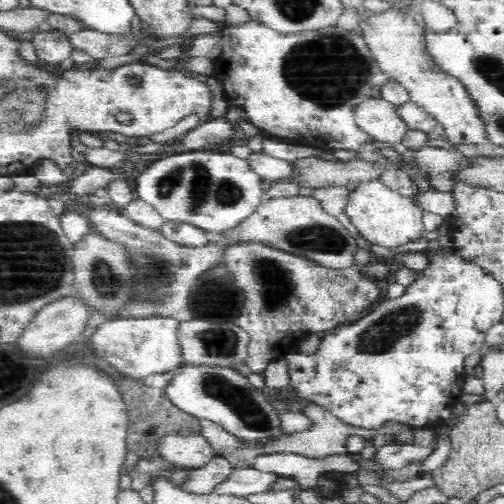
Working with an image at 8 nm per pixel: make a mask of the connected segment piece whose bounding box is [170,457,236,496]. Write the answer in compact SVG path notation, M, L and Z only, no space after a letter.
M214 457L208 464L196 469L188 469L180 482L170 480L170 485L184 493L210 496L222 486L236 470L222 457Z

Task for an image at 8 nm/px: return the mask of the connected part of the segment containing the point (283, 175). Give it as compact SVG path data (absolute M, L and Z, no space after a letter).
M266 150L261 152L252 152L246 163L251 172L254 172L263 181L278 181L281 179L289 179L293 174L292 165L289 161L285 161L280 156L274 156Z

